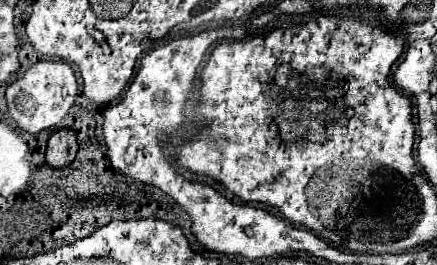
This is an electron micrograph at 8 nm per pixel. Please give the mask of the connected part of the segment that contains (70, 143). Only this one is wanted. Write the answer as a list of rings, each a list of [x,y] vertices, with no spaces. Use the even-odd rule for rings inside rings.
[[[61,128],[47,140],[47,164],[51,168],[65,168],[73,162],[77,154],[77,138],[69,128]]]

